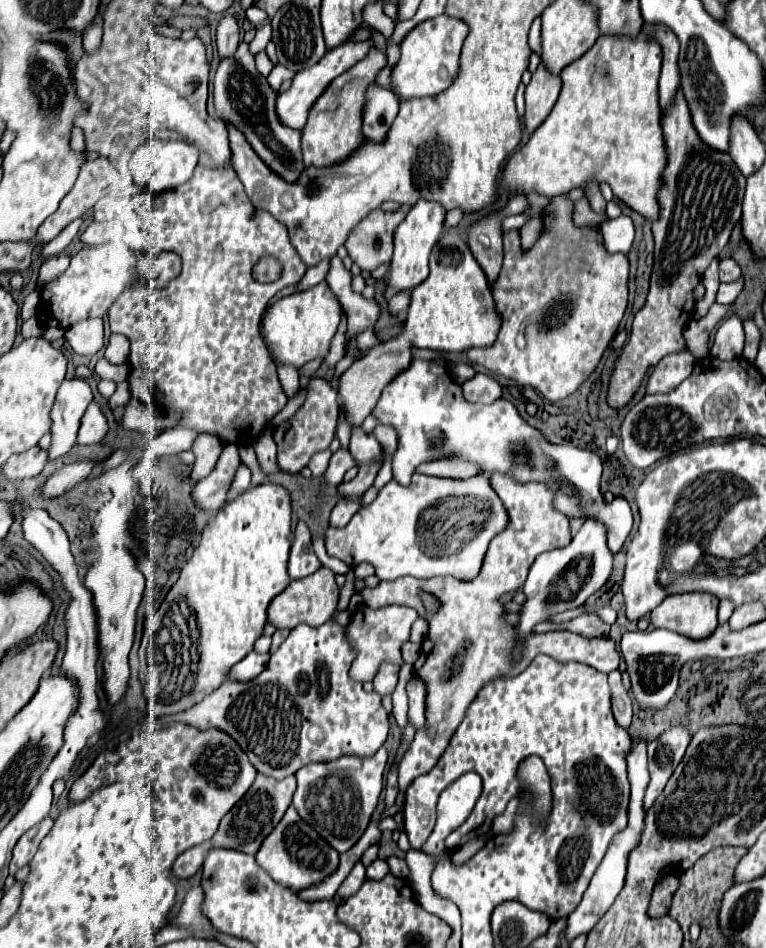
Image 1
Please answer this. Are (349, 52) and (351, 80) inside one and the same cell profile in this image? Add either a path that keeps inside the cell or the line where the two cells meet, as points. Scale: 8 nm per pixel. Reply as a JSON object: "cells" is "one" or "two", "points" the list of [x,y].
{"cells":"two","points":[[317,100],[336,77],[349,71],[368,54],[369,48],[374,46]]}

